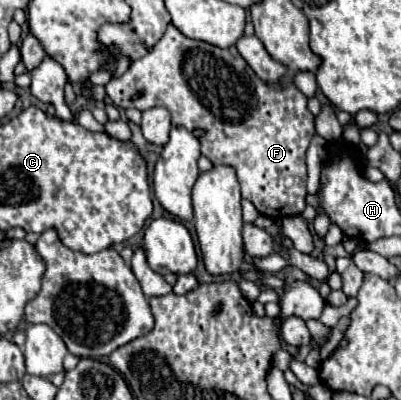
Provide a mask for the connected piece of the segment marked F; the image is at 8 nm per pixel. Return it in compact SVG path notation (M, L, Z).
M171 24L163 38L153 46L153 50L147 56L135 60L127 72L121 78L111 80L105 90L117 108L143 110L165 106L171 112L175 126L183 126L189 132L195 128L203 130L205 134L199 138L201 154L207 156L213 164L229 164L235 168L237 180L241 184L241 196L249 200L263 216L281 220L303 212L307 196L305 152L311 138L315 136L315 122L313 114L307 110L307 96L293 84L293 80L283 84L267 84L257 78L257 74L247 66L235 46L223 50L201 40L191 40Z

